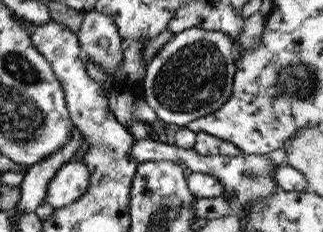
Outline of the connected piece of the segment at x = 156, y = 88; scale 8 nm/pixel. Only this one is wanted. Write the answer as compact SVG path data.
M190 27L172 34L145 65L140 99L154 111L158 120L181 127L214 113L231 93L235 72L232 44L232 38L222 31Z

